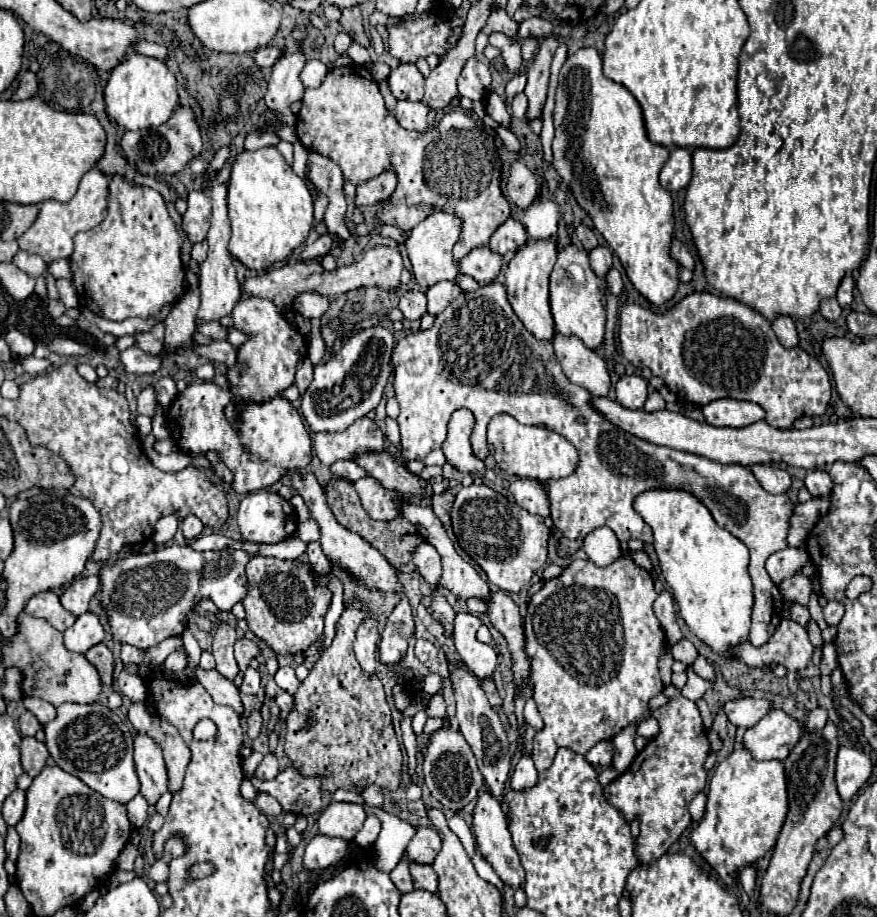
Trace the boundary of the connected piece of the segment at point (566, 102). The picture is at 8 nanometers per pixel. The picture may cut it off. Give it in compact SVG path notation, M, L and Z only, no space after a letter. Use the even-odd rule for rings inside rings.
M583 47L563 63L559 71L553 123L553 167L573 191L577 203L591 215L593 225L603 235L605 243L619 255L635 289L651 303L663 305L677 293L679 285L679 263L669 255L673 239L673 199L669 191L659 185L659 173L669 159L669 151L663 145L649 141L641 105L629 89L603 75L601 55L595 47Z

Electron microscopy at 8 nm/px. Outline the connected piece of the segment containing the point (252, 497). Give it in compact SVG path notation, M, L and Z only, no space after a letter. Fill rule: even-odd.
M273 491L249 493L237 511L237 523L247 541L279 543L297 531L297 513Z

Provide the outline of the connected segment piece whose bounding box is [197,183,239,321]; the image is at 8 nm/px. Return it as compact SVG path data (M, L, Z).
M217 183L215 187L211 187L209 193L211 205L213 205L213 217L211 217L211 227L207 233L207 243L209 243L209 257L205 259L205 263L201 263L201 277L199 277L199 287L201 287L201 307L197 317L201 321L207 319L221 319L223 315L229 315L233 305L239 301L237 299L237 275L235 275L235 267L231 261L231 255L227 251L227 243L229 243L229 235L231 235L231 223L227 217L227 183Z

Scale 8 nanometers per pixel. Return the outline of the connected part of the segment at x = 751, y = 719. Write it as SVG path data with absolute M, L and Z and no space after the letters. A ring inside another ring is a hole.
M739 697L739 699L727 701L723 705L723 711L735 727L753 727L763 719L763 715L771 709L771 705L773 703L769 699Z

